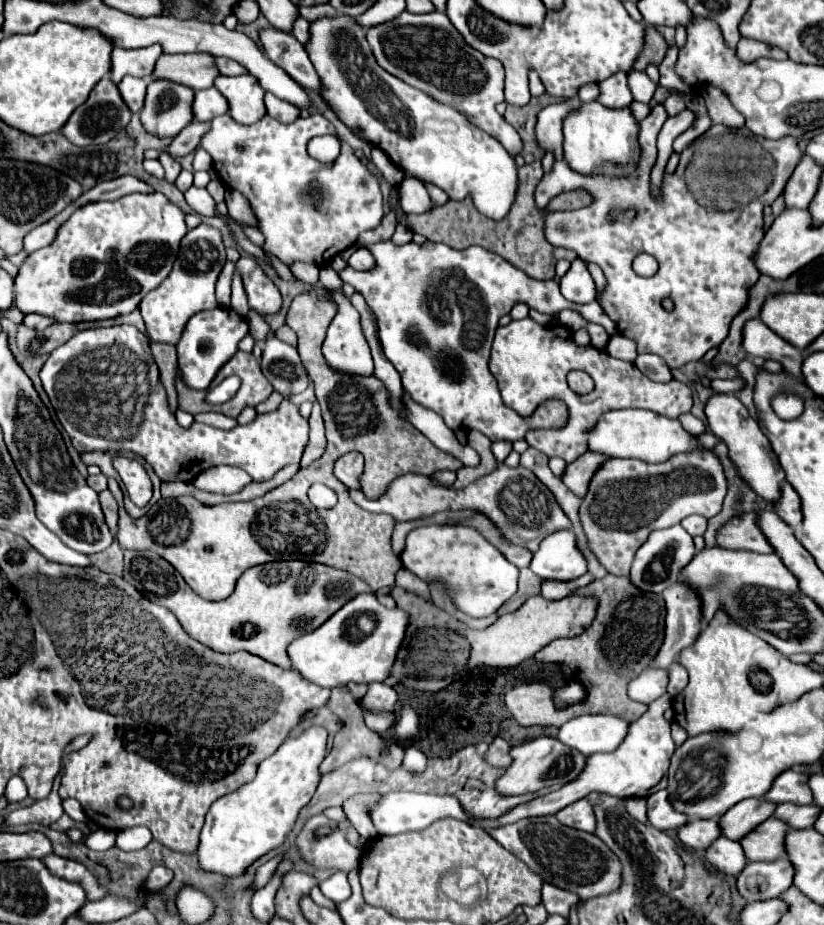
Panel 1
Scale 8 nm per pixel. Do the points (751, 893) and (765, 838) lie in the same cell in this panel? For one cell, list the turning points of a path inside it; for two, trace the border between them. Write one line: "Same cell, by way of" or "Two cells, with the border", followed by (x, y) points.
Two cells, with the border (750, 862), (771, 862), (776, 861), (777, 859), (785, 858), (786, 856)

